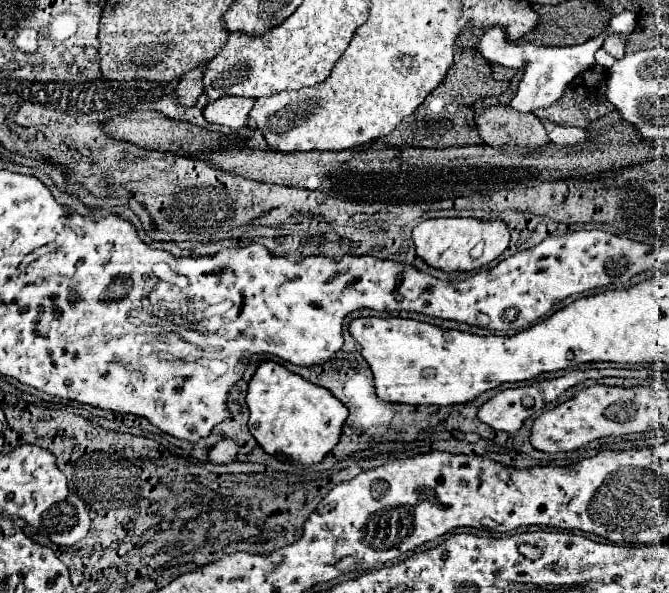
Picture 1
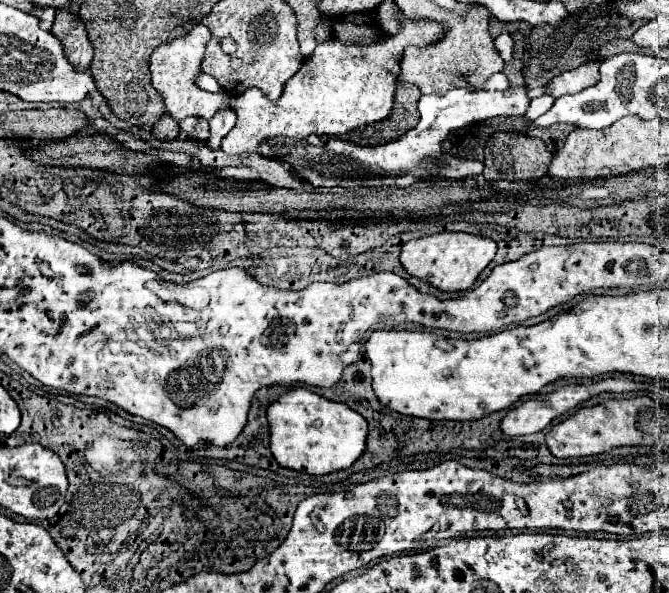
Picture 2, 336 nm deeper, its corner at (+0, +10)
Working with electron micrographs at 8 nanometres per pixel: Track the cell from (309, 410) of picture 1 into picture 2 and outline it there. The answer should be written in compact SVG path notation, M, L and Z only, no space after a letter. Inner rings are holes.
M295 388L283 394L269 406L267 418L271 428L269 448L283 468L323 476L347 470L365 452L367 420L349 406L331 402L305 388Z

